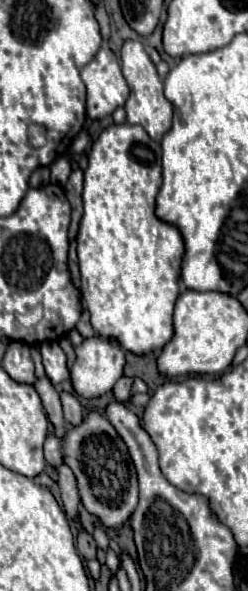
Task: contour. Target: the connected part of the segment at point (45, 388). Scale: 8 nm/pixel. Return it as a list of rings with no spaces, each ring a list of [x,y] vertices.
[[[47,377],[39,379],[35,383],[35,389],[37,389],[37,393],[39,393],[41,401],[43,401],[43,407],[45,407],[47,415],[49,415],[49,421],[53,425],[53,433],[59,439],[63,439],[67,435],[67,423],[63,419],[63,411],[61,411],[61,401],[59,401],[57,389],[51,385],[51,381],[47,381]]]

